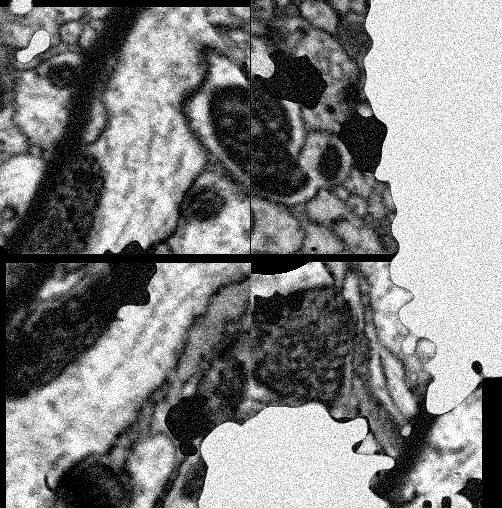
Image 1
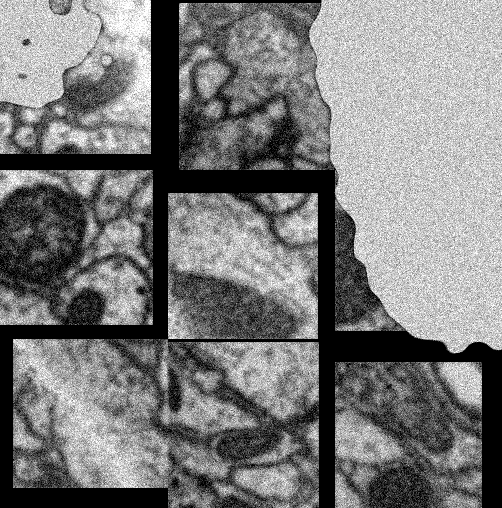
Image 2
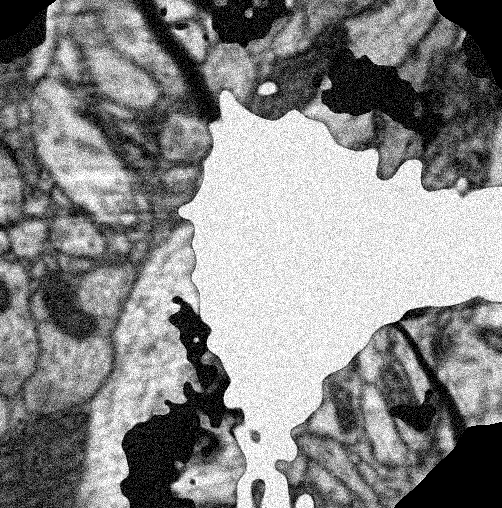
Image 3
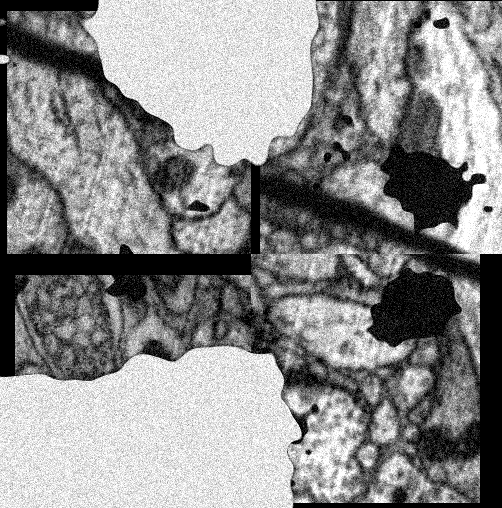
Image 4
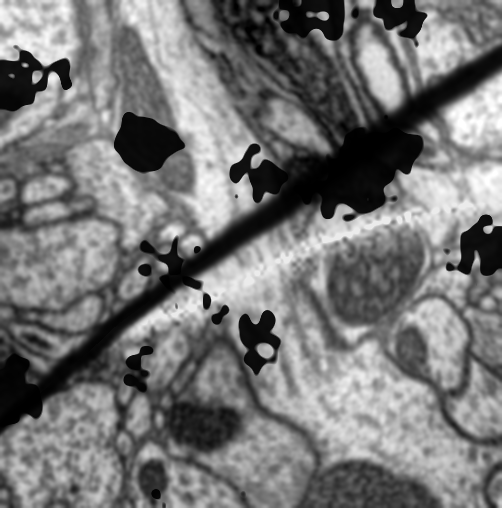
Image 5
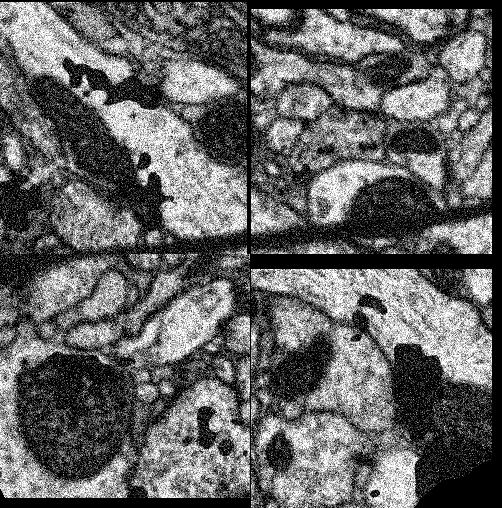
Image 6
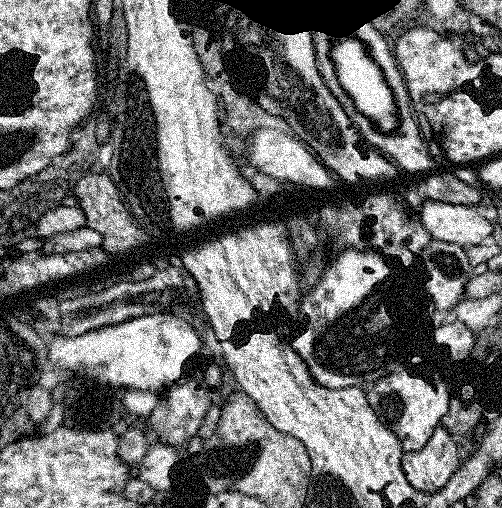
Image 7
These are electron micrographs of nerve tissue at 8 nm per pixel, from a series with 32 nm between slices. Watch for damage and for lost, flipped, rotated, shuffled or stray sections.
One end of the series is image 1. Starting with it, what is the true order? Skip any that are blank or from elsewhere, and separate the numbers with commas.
1, 7, 5, 6, 3, 2, 4

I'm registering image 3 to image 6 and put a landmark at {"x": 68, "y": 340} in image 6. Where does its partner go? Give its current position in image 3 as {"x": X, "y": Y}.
{"x": 63, "y": 32}

